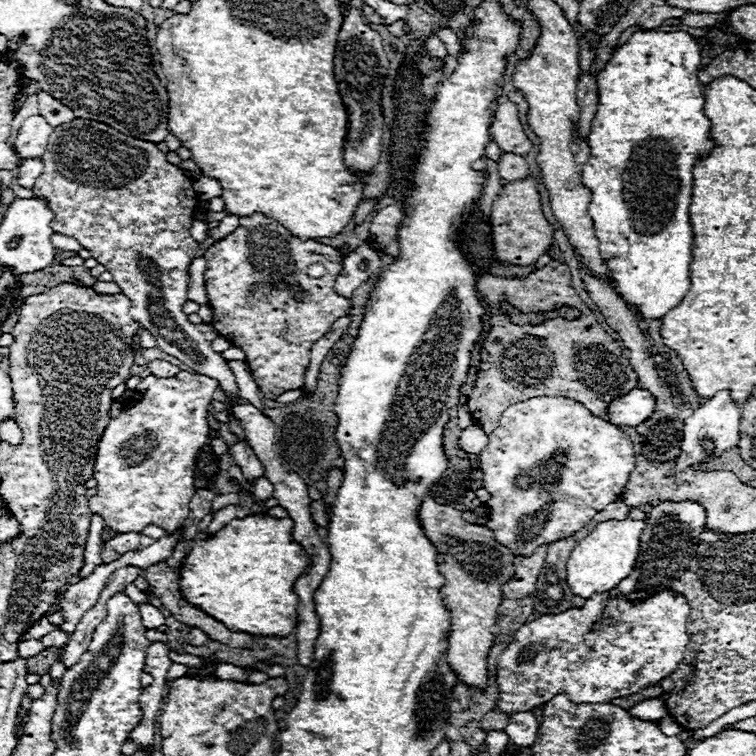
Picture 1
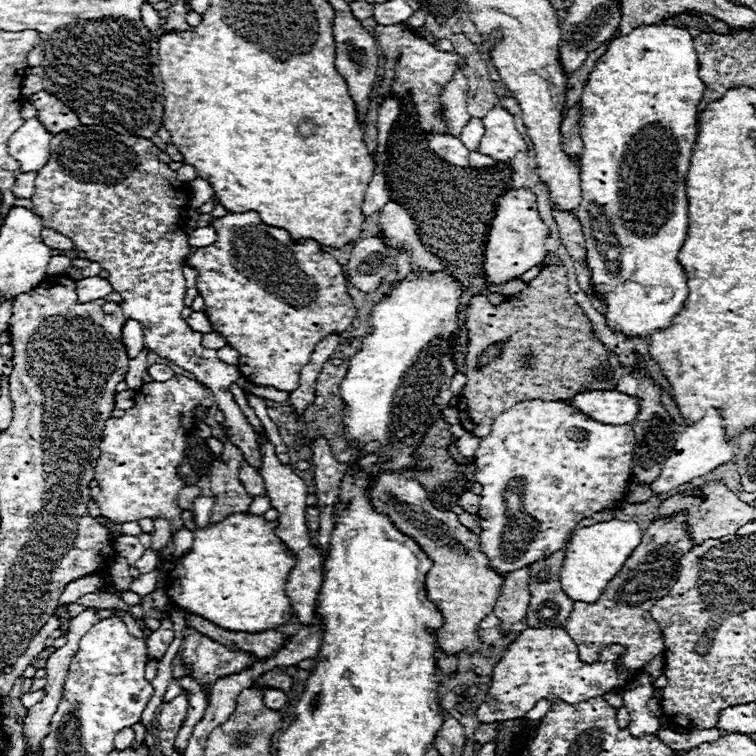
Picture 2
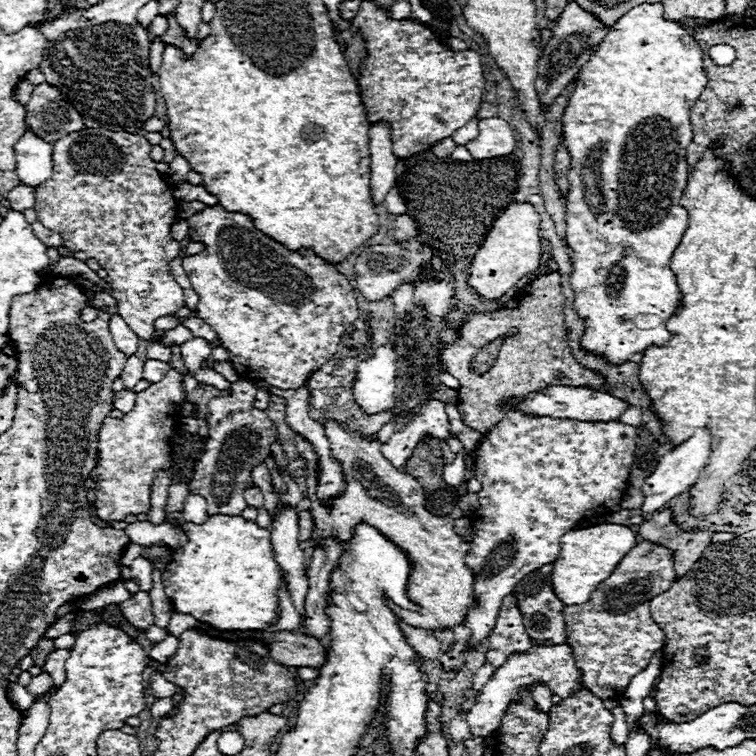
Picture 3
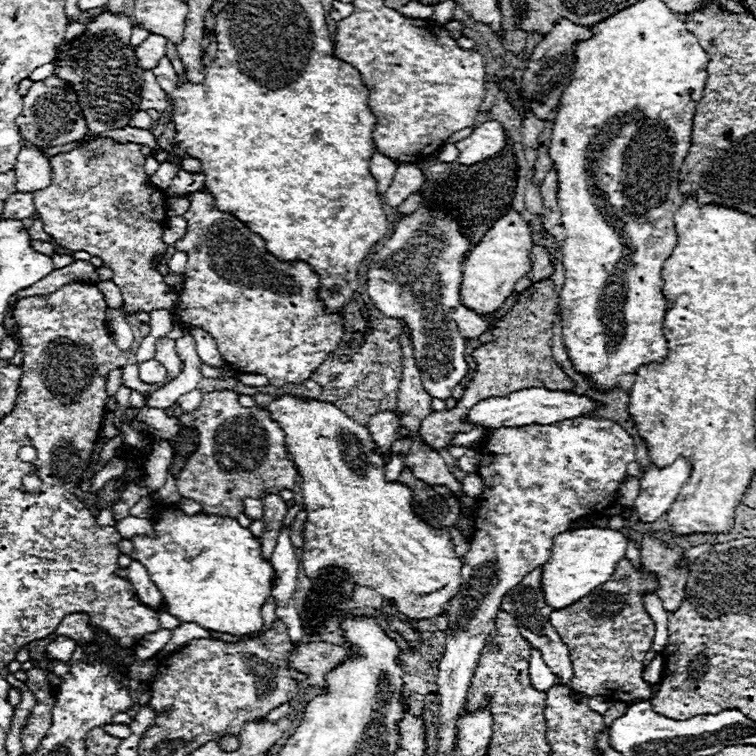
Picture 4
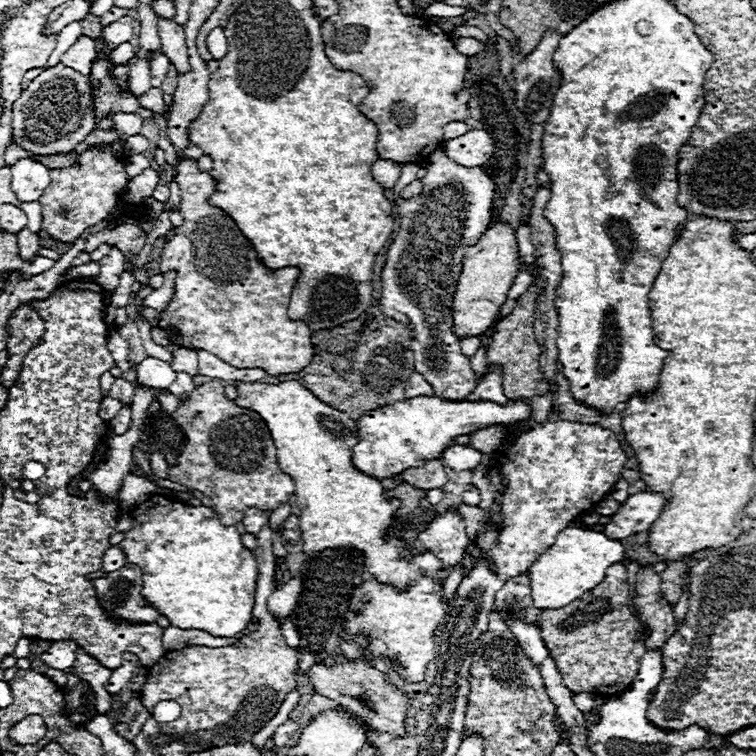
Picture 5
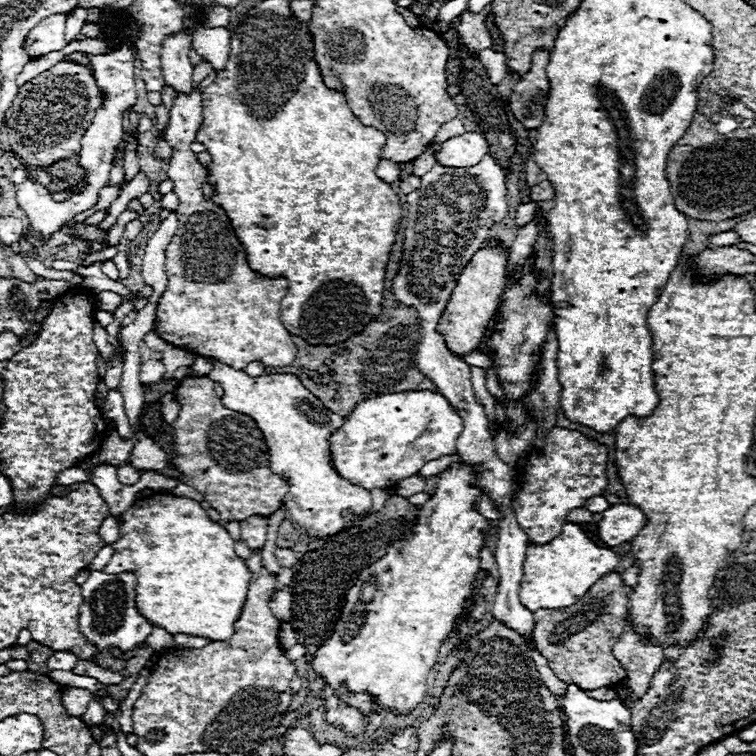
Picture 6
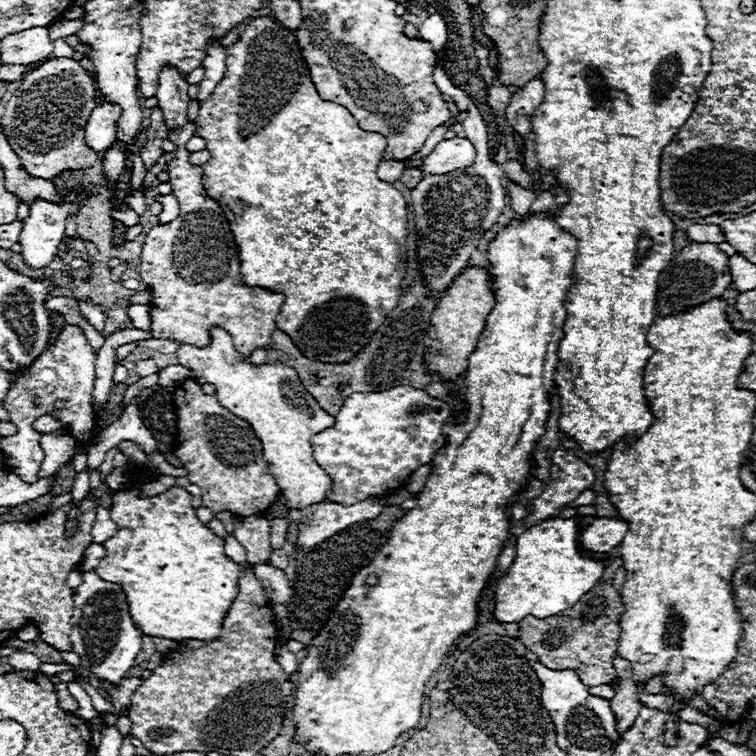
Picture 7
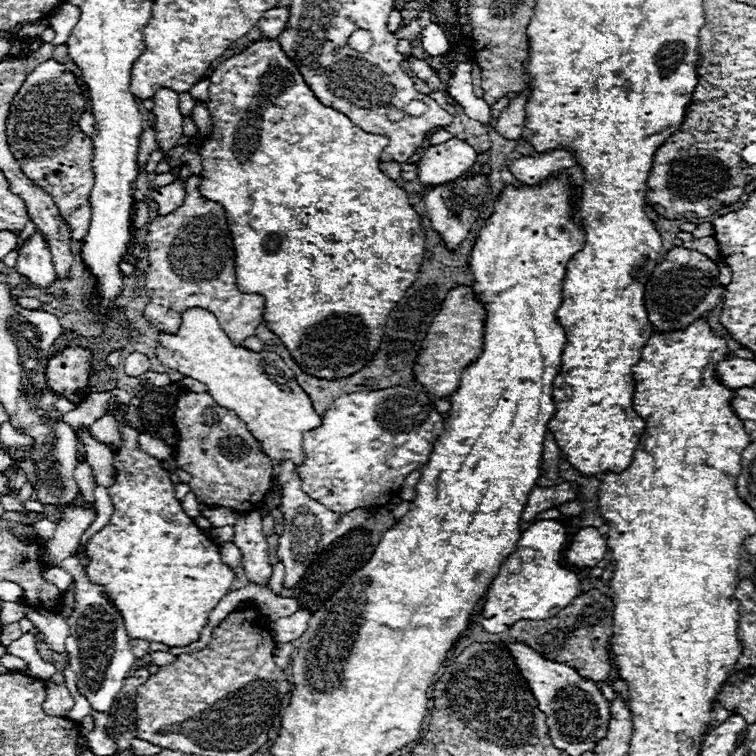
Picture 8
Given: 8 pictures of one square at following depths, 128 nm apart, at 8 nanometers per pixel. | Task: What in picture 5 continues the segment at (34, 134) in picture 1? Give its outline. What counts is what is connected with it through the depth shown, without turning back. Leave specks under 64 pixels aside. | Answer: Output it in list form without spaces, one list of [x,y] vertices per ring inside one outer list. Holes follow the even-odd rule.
[[[20,158],[12,166],[12,190],[20,202],[36,202],[50,184],[50,170],[32,158]]]

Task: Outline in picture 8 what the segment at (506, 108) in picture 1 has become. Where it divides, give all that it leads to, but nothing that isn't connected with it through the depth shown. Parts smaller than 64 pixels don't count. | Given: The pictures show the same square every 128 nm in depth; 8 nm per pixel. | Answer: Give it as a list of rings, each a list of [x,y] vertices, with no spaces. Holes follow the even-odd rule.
[[[458,138],[430,146],[418,162],[418,180],[422,186],[436,186],[440,182],[456,180],[474,166],[476,156],[476,150]]]

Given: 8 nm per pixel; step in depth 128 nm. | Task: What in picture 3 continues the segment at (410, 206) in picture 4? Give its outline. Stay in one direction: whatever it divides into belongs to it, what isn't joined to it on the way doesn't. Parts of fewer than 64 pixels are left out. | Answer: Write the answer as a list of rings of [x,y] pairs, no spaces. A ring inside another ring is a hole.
[[[404,214],[394,220],[394,240],[404,242],[410,238],[416,238],[416,224],[408,214]]]

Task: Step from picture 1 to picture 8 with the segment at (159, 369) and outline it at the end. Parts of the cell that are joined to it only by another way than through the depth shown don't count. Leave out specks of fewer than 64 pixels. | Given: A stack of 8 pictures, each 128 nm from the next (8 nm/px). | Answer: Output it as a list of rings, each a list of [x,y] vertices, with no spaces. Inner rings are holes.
[[[132,352],[124,362],[124,372],[128,376],[140,376],[140,374],[144,374],[148,370],[150,370],[150,360],[140,352]]]

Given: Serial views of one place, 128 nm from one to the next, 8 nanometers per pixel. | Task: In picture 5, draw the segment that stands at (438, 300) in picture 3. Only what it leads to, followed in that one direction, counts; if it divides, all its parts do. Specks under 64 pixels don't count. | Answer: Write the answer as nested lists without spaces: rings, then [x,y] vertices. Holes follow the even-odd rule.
[[[478,336],[460,338],[460,346],[462,346],[462,350],[464,350],[466,356],[472,356],[472,354],[476,354],[476,350],[480,348],[480,338],[478,338]]]

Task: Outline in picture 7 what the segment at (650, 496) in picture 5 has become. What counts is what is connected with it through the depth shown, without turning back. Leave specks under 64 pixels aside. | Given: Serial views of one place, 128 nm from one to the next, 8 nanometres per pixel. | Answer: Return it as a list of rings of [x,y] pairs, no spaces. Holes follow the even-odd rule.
[[[598,518],[582,534],[580,544],[588,552],[608,552],[628,534],[628,522],[620,518]]]

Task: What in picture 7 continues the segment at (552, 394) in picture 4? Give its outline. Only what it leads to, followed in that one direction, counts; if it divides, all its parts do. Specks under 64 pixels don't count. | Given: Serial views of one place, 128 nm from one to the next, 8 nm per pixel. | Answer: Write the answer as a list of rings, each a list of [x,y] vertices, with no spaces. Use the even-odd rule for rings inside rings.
[[[396,386],[384,392],[356,392],[344,400],[344,406],[336,414],[336,422],[332,428],[316,434],[312,438],[314,458],[320,462],[324,472],[334,482],[334,492],[330,494],[332,502],[352,504],[362,502],[364,498],[372,498],[372,494],[386,496],[396,488],[404,486],[406,478],[422,464],[430,464],[434,454],[446,446],[446,438],[442,428],[452,418],[452,408],[448,402],[428,396],[424,390],[412,386]]]

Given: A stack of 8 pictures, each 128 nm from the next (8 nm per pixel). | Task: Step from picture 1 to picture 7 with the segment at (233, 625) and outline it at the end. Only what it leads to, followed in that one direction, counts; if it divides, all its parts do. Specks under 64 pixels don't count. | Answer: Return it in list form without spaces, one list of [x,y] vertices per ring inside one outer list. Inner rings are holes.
[[[134,470],[130,484],[116,494],[110,518],[118,524],[118,532],[102,542],[106,556],[96,574],[124,586],[132,618],[146,636],[210,642],[222,634],[222,622],[238,596],[240,564],[224,554],[224,538],[198,520],[192,496],[184,488],[172,486],[160,496],[138,498],[140,486],[150,476],[148,470],[144,476],[142,470]]]

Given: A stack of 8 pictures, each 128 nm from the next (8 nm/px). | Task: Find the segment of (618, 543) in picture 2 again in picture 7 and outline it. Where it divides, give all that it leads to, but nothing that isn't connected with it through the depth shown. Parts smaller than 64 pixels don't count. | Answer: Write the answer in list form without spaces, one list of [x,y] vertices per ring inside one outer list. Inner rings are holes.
[[[552,518],[528,528],[518,536],[516,562],[512,570],[498,580],[496,612],[500,622],[520,622],[524,616],[548,618],[572,608],[604,574],[604,562],[592,558],[578,542],[578,526],[574,520]]]

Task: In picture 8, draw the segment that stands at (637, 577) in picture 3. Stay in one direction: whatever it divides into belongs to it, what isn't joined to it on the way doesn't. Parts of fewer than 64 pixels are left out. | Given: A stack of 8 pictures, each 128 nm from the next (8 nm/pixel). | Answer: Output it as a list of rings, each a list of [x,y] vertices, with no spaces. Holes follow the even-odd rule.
[[[594,588],[580,594],[580,598],[576,598],[570,606],[560,610],[556,618],[546,618],[544,622],[532,622],[532,620],[516,622],[510,628],[510,636],[514,636],[516,642],[528,644],[542,658],[572,666],[582,678],[588,678],[592,682],[604,682],[612,674],[612,658],[610,658],[612,622],[614,622],[612,598]]]

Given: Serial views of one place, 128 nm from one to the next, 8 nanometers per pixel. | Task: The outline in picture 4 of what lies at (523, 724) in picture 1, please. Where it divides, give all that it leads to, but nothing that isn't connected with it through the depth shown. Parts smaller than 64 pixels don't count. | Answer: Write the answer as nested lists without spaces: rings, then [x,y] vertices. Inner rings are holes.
[[[532,648],[532,658],[530,658],[530,682],[538,692],[546,692],[554,684],[554,674],[544,664],[542,654],[534,648]]]

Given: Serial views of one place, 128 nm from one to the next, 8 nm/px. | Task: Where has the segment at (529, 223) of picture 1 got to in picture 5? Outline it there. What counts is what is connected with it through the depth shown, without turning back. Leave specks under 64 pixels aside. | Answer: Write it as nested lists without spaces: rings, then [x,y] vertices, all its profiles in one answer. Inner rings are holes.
[[[508,222],[492,224],[482,236],[476,246],[468,250],[462,262],[462,274],[458,278],[456,294],[454,294],[454,330],[456,336],[478,336],[484,334],[486,328],[494,322],[500,306],[506,302],[508,290],[518,276],[518,242],[516,230]]]

